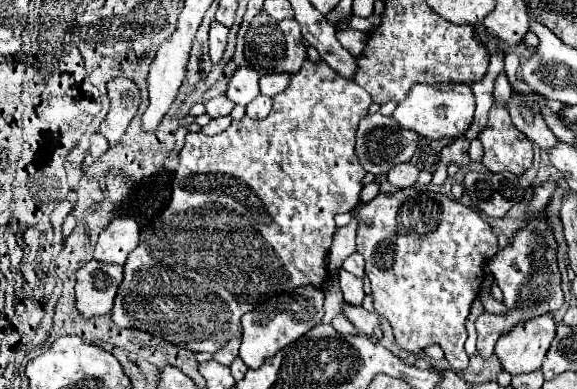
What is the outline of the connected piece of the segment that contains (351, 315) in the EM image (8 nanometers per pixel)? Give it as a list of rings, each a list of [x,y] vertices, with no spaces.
[[[343,302],[343,314],[353,322],[357,332],[365,336],[375,336],[375,330],[381,330],[379,314],[377,312],[367,312],[363,306],[353,306]]]

